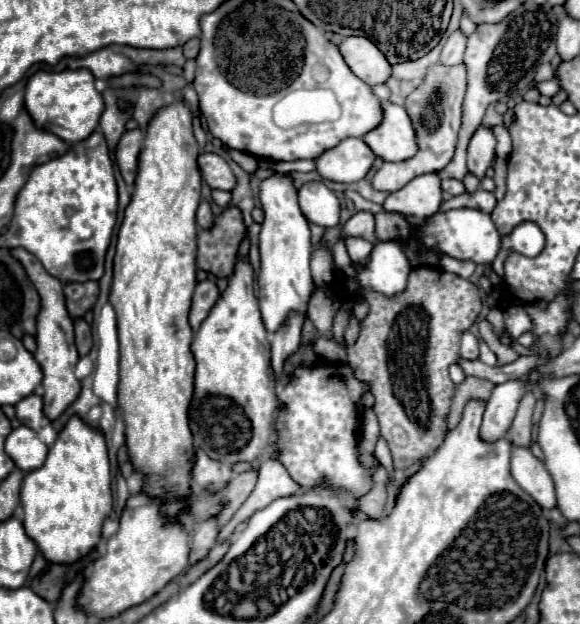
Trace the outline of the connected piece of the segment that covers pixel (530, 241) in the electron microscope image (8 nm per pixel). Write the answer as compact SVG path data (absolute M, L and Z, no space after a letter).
M525 222L525 224L519 224L509 236L503 236L503 246L501 246L501 252L497 254L497 258L493 260L491 268L495 270L495 274L503 280L503 262L505 262L505 256L509 256L511 250L515 252L521 252L521 254L529 254L529 252L541 252L541 242L543 242L543 232L537 224L533 222Z

